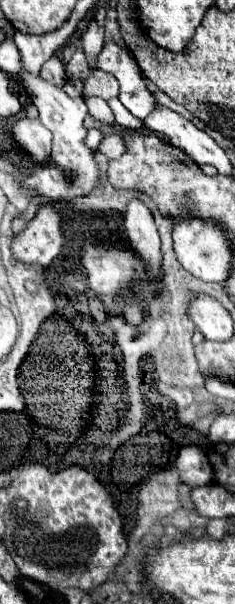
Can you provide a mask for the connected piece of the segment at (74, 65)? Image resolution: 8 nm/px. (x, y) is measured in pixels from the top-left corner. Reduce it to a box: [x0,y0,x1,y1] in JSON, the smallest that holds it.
[65,49,89,81]

